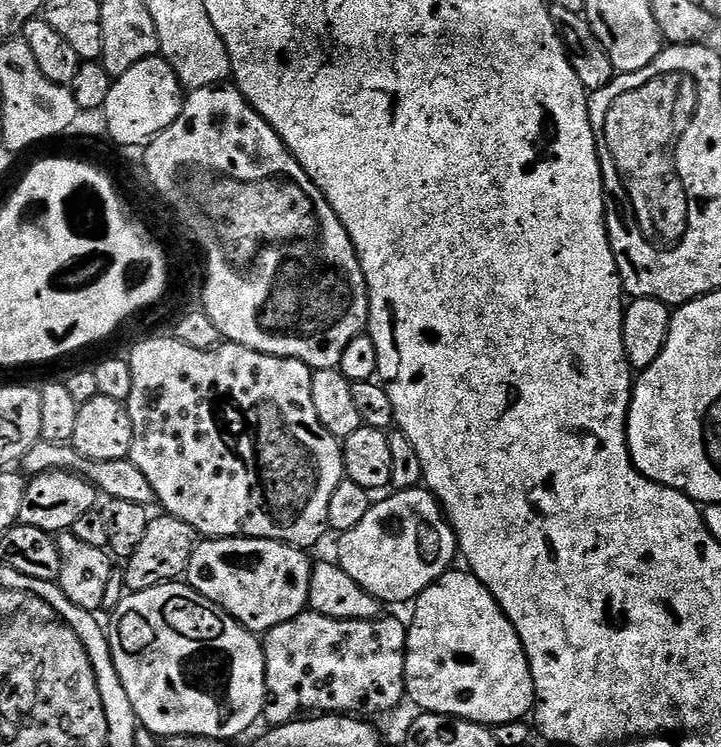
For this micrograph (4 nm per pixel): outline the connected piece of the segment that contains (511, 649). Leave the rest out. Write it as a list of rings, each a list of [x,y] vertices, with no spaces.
[[[449,570],[422,595],[416,597],[412,624],[407,625],[406,674],[404,691],[420,712],[437,712],[440,716],[457,716],[476,724],[495,726],[525,719],[533,711],[536,691],[526,650],[506,614],[477,576],[467,570]]]

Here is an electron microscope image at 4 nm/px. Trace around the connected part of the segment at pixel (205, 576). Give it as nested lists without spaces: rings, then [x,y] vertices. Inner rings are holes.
[[[231,536],[225,540],[204,538],[199,541],[188,563],[186,582],[198,594],[210,598],[222,610],[226,610],[249,632],[263,634],[282,622],[300,615],[308,608],[310,594],[310,574],[313,561],[308,560],[309,553],[293,544],[284,544],[281,540],[255,540],[249,536]]]

